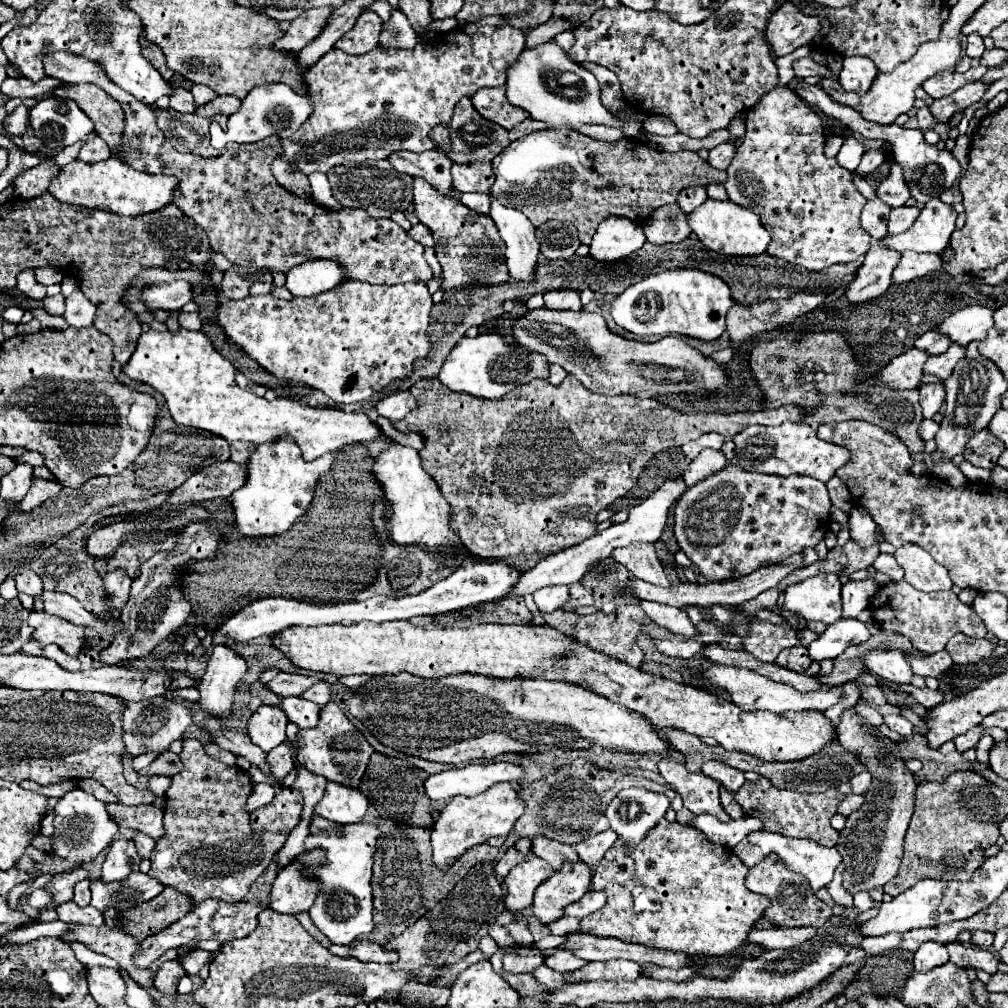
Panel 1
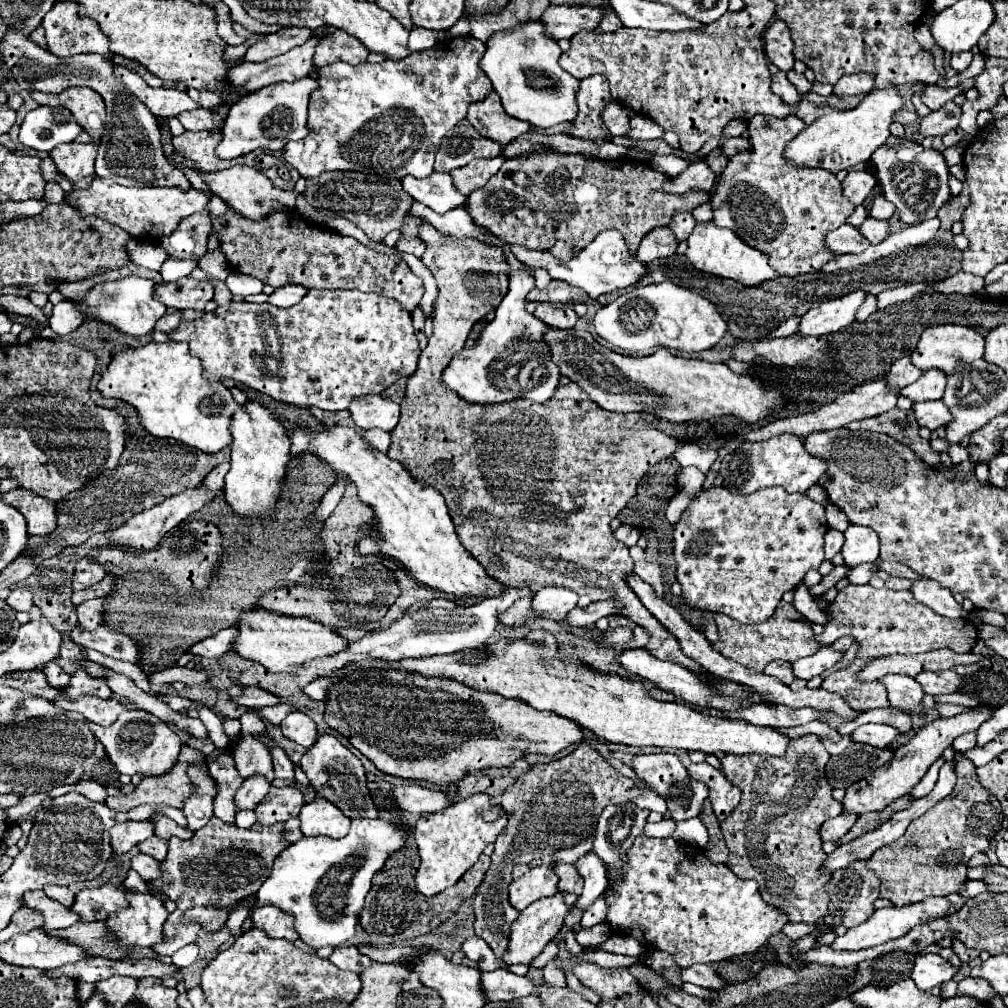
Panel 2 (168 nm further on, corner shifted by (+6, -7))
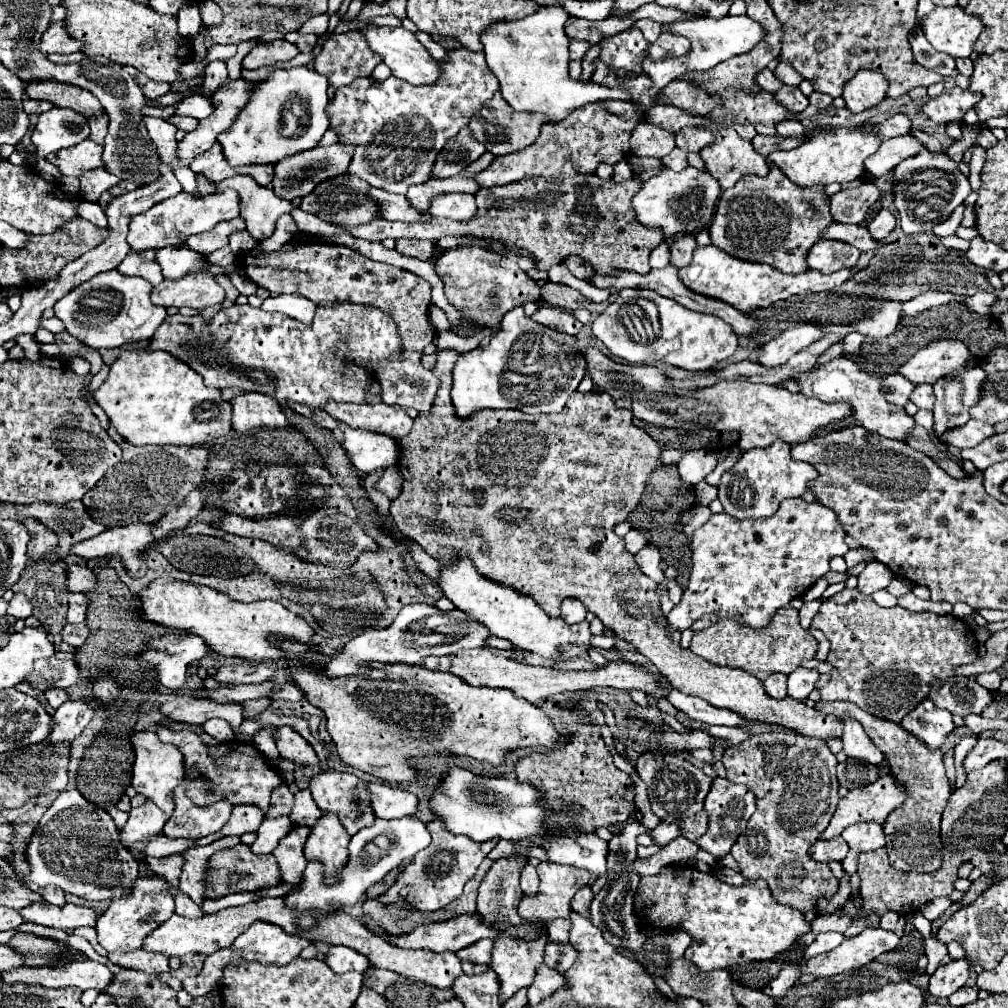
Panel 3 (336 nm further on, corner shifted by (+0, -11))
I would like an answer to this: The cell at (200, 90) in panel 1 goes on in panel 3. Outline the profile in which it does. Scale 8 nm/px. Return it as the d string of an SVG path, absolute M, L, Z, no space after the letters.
M213 61L207 65L205 69L205 81L203 81L203 91L209 97L211 93L215 93L221 83L227 81L227 69L225 69L225 61Z

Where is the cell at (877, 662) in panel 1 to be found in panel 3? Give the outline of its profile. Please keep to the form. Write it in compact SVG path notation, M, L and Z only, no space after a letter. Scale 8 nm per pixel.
M923 699L913 711L909 711L903 717L901 727L917 735L931 749L939 749L947 741L947 735L955 729L951 713L939 709L931 699Z

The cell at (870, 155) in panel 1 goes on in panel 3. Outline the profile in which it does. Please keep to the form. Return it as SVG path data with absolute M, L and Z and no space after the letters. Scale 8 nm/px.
M873 181L843 189L831 197L831 215L835 215L835 221L839 223L861 223L879 195L881 193Z

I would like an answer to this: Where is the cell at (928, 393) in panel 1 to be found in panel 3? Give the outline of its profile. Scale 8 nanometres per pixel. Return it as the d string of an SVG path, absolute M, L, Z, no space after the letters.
M971 419L969 423L961 425L961 427L953 427L953 429L947 429L943 431L943 441L947 445L955 445L959 449L965 449L965 447L975 447L977 443L981 443L983 439L991 437L995 431L993 431L993 425L989 423L979 423L975 419Z

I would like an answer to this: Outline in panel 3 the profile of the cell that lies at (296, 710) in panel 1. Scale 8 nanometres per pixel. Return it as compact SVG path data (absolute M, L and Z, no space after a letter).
M289 725L281 727L275 733L277 745L279 745L279 753L287 759L291 759L293 763L299 765L317 765L319 757L315 753L315 749L309 745L307 739L303 739L295 729L291 729Z

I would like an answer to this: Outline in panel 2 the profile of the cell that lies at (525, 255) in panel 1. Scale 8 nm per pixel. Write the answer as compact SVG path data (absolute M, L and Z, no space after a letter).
M515 269L509 275L509 293L495 311L495 319L487 323L475 347L463 349L443 371L443 383L469 403L503 403L511 399L531 399L545 403L553 397L561 373L549 357L543 335L549 329L543 321L525 311L525 295L535 287L529 273Z

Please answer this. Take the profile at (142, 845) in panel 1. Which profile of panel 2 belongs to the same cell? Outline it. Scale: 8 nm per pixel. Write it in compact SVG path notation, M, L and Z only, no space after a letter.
M139 853L131 859L131 869L135 869L143 877L143 881L155 881L161 877L159 861L149 855L143 855L143 853Z

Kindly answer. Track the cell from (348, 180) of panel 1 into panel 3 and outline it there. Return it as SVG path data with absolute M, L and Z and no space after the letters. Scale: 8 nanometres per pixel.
M337 175L337 177L325 179L319 185L315 185L315 189L299 201L299 209L303 209L327 223L359 227L359 225L379 219L379 203L373 197L369 197L369 189L371 189L371 185L359 177Z

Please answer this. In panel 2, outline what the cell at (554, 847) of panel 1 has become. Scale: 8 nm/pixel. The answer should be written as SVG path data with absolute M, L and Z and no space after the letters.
M555 863L555 873L559 877L559 891L561 893L575 893L577 897L581 895L581 875L575 871L573 865L567 863Z

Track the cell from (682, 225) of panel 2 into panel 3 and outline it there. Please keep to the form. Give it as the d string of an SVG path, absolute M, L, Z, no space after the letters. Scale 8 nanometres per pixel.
M677 235L671 241L671 263L675 267L685 267L693 257L695 247L695 235Z

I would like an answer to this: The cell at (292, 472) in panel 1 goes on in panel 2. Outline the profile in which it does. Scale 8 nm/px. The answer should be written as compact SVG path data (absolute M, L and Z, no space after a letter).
M249 401L245 409L235 411L231 419L231 469L225 475L225 499L235 513L245 519L261 521L259 515L271 513L281 493L283 477L289 463L289 435L279 423L279 419L267 411L261 403Z

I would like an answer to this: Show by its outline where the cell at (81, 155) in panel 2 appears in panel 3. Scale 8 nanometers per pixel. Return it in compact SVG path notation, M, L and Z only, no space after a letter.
M85 139L79 145L73 145L73 147L67 147L67 149L59 149L55 153L47 155L47 159L53 165L57 165L63 175L81 177L89 169L103 167L101 153L103 153L103 147L101 145Z

